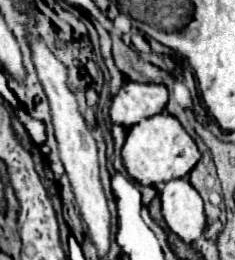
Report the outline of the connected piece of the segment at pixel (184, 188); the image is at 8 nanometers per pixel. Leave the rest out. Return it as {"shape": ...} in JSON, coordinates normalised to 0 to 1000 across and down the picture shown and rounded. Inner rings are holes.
{"shape":[[[749,685],[723,692],[689,746],[689,823],[715,877],[757,900],[791,938],[817,938],[834,915],[868,900],[877,823],[868,777],[843,731],[791,692]]]}

